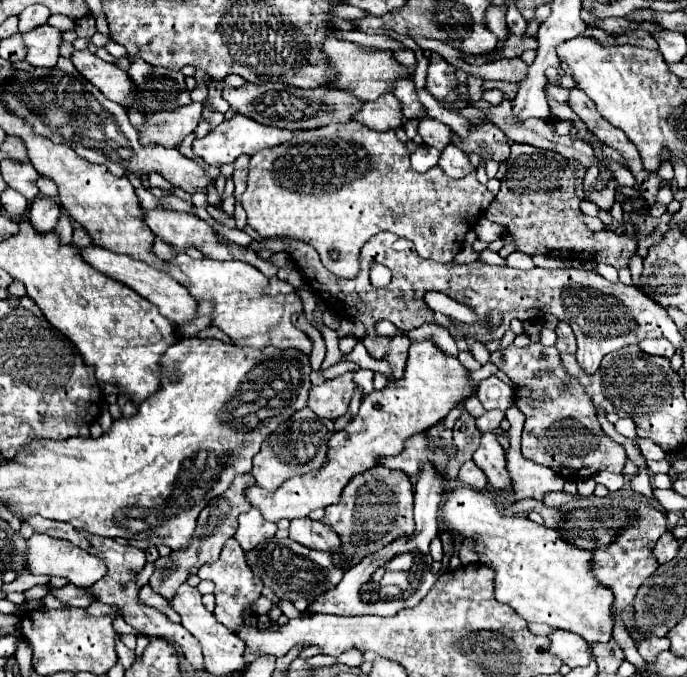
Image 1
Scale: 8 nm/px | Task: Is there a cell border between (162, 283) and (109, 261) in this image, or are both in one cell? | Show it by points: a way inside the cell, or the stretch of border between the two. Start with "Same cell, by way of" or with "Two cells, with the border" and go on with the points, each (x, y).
Same cell, by way of (135, 276)

